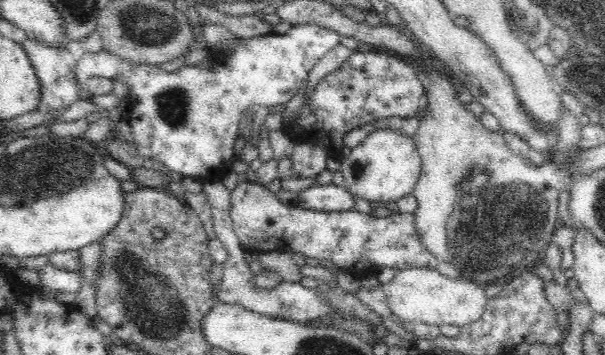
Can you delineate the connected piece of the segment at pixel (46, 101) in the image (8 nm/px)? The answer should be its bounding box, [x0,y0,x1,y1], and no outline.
[22,39,92,115]

